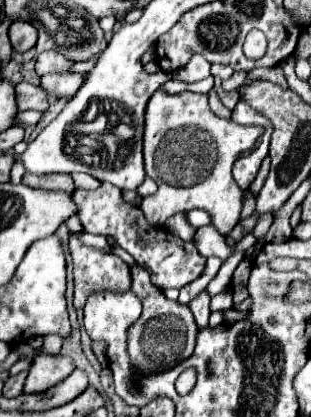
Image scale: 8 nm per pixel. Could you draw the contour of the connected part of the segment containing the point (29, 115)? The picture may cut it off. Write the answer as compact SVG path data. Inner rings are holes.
M24 110L24 112L18 112L16 114L16 120L20 126L26 126L26 124L36 124L40 120L40 112L34 112L34 110Z

